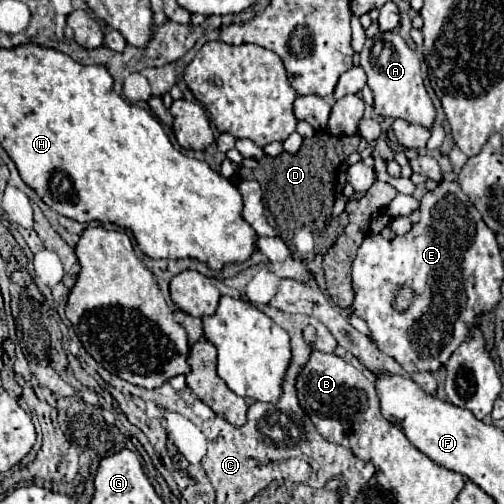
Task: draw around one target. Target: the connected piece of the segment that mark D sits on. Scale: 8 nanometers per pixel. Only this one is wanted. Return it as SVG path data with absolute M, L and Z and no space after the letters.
M320 130L312 138L304 138L302 148L294 155L282 152L276 158L264 156L252 172L248 172L245 167L240 169L239 176L242 180L254 179L260 182L263 203L267 212L274 216L274 224L276 224L274 228L294 256L300 256L294 244L294 236L300 230L312 232L316 242L316 248L314 248L316 252L326 252L342 234L346 224L340 222L338 218L330 220L330 210L336 198L334 178L340 164L342 164L342 158L336 152L334 138L326 130Z

